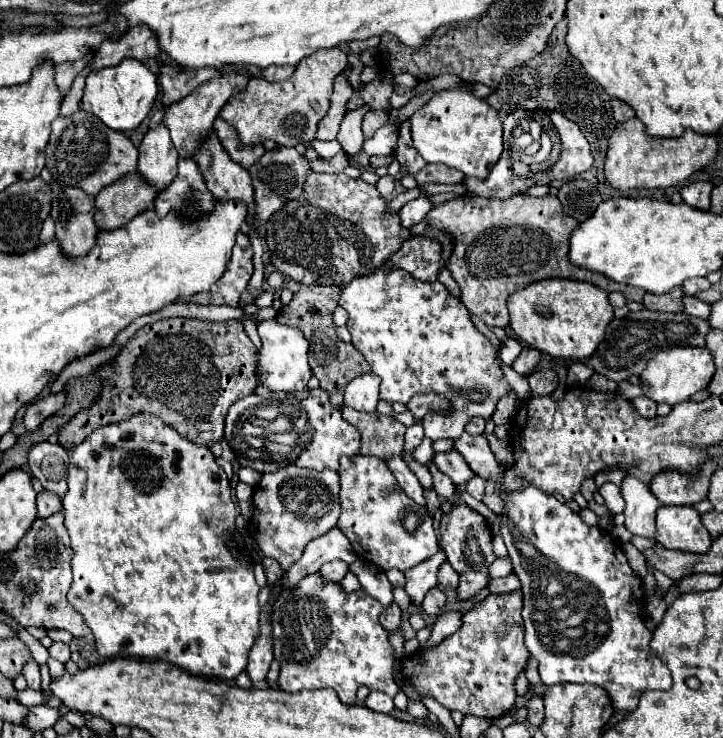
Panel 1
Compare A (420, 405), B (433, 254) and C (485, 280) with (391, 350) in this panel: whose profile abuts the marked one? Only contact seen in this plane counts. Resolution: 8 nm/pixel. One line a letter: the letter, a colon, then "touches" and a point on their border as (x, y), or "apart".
A: touches (434, 392)
B: touches (414, 277)
C: touches (465, 305)

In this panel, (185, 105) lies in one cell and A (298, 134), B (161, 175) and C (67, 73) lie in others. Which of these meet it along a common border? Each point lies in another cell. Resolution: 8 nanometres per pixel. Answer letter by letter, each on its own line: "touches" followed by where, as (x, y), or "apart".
A: touches (225, 104)
B: touches (171, 138)
C: apart

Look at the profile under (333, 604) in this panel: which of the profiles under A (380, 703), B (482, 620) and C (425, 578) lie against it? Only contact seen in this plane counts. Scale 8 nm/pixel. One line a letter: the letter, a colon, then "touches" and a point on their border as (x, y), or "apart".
A: touches (383, 692)
B: touches (393, 678)
C: apart

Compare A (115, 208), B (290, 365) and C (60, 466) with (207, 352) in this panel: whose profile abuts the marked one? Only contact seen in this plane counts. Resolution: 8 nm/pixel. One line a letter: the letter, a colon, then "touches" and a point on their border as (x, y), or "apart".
A: apart
B: touches (257, 367)
C: touches (61, 445)

